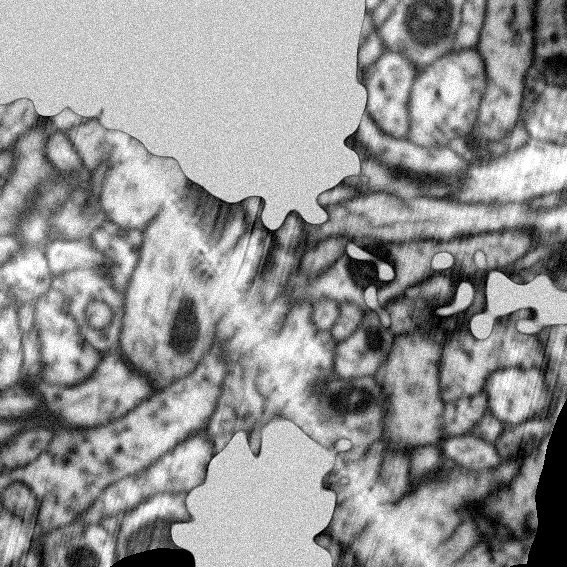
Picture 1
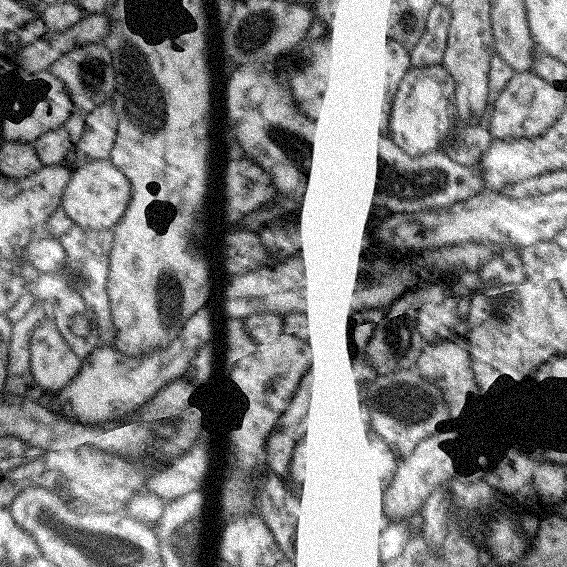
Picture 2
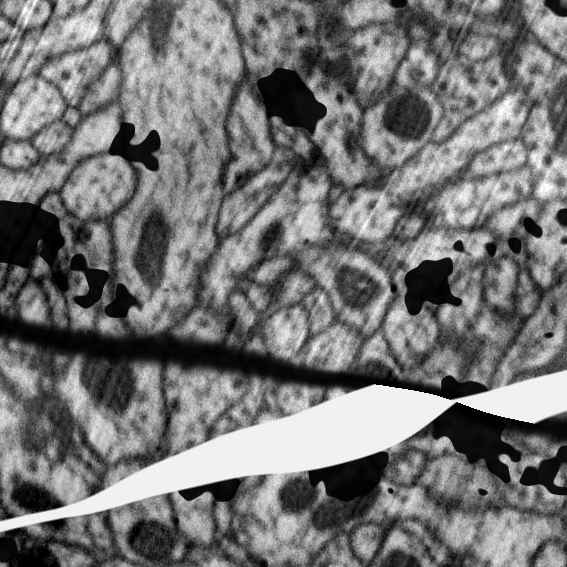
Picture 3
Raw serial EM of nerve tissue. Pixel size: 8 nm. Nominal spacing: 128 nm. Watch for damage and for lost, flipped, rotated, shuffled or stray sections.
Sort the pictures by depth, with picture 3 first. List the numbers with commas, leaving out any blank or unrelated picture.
3, 2, 1

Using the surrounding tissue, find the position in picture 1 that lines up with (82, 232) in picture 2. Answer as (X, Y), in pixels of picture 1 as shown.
(109, 225)

